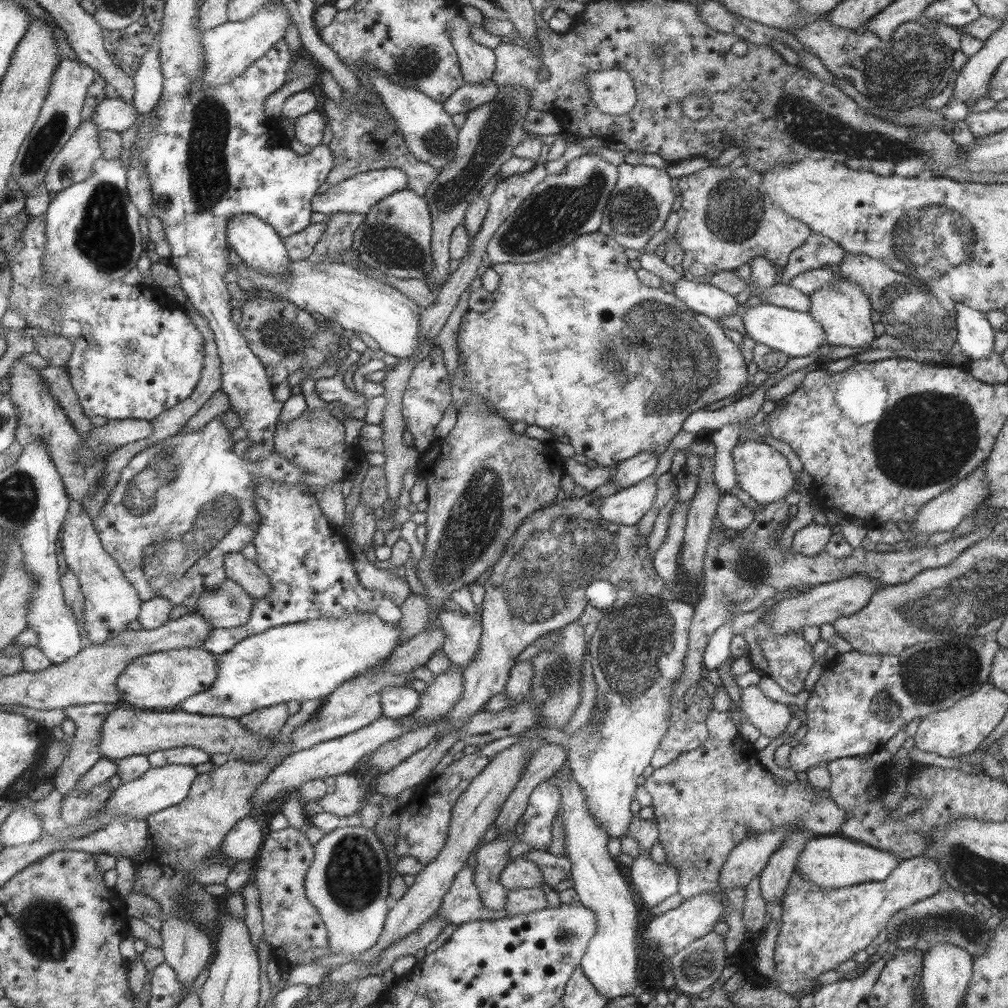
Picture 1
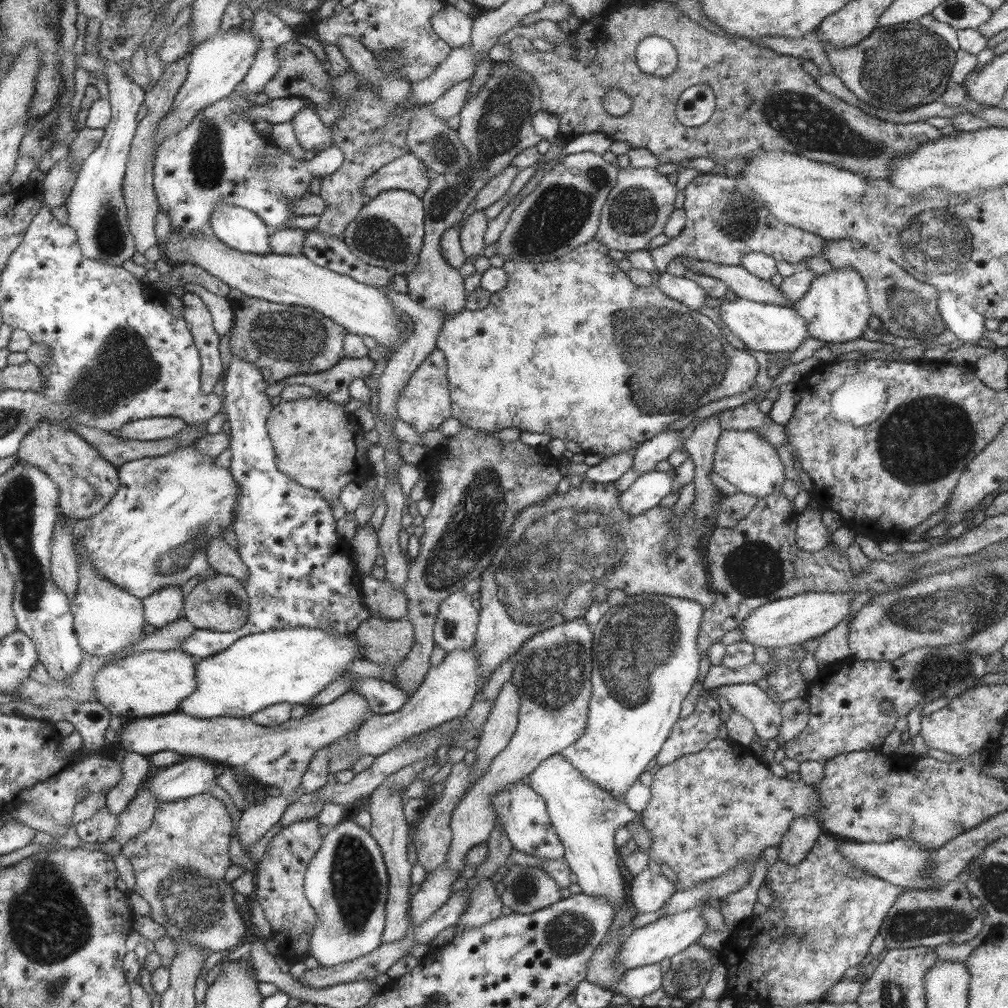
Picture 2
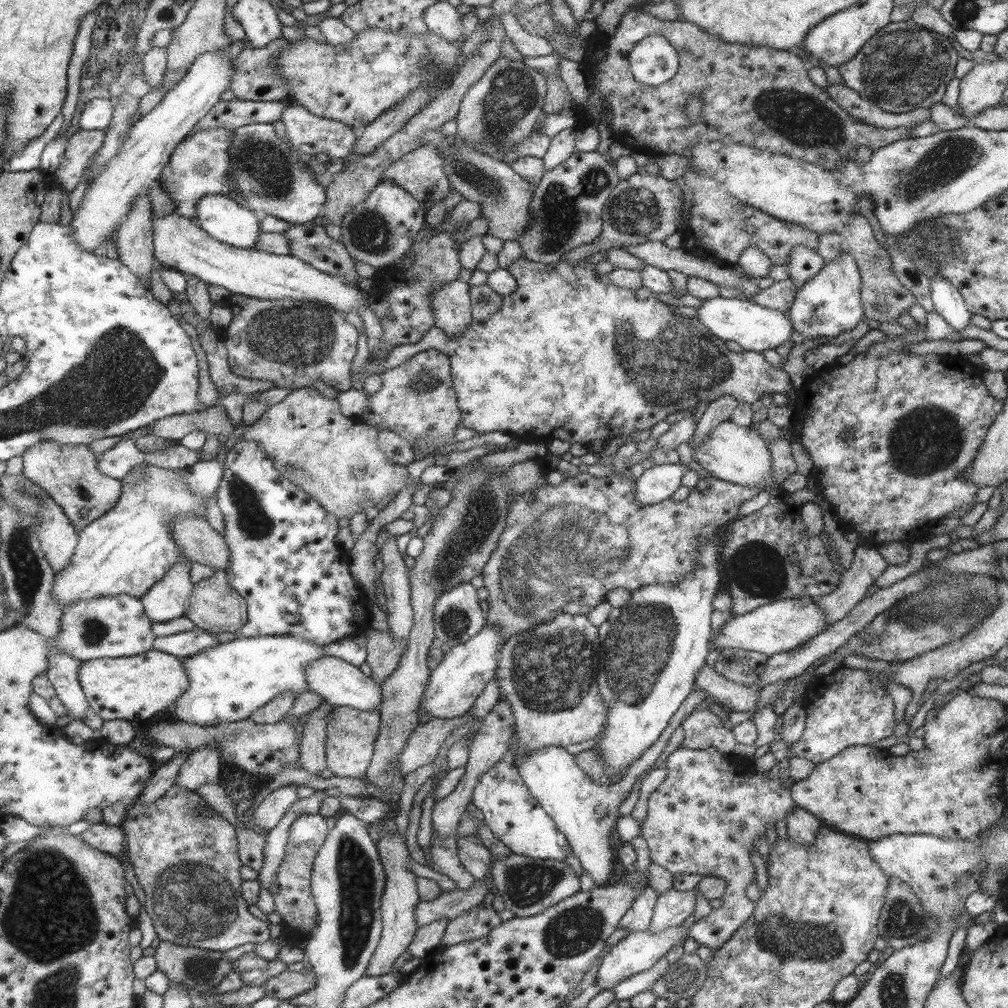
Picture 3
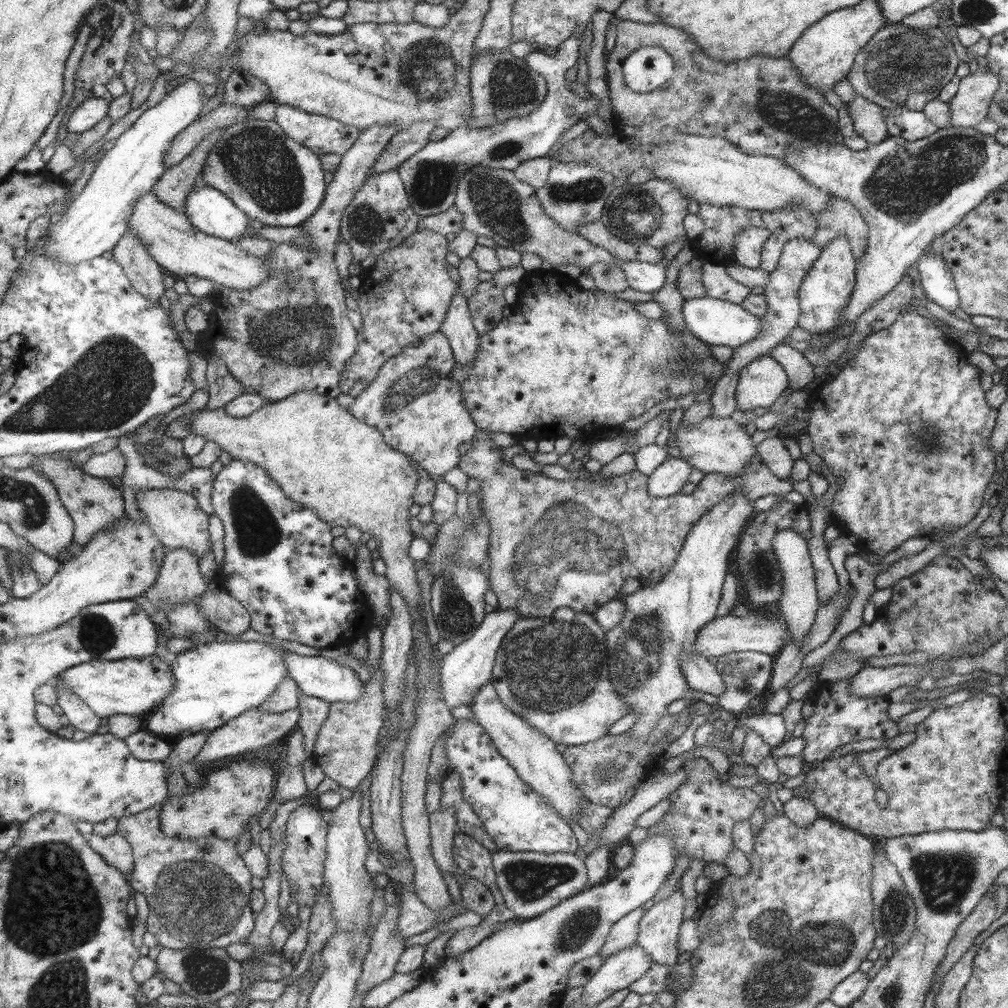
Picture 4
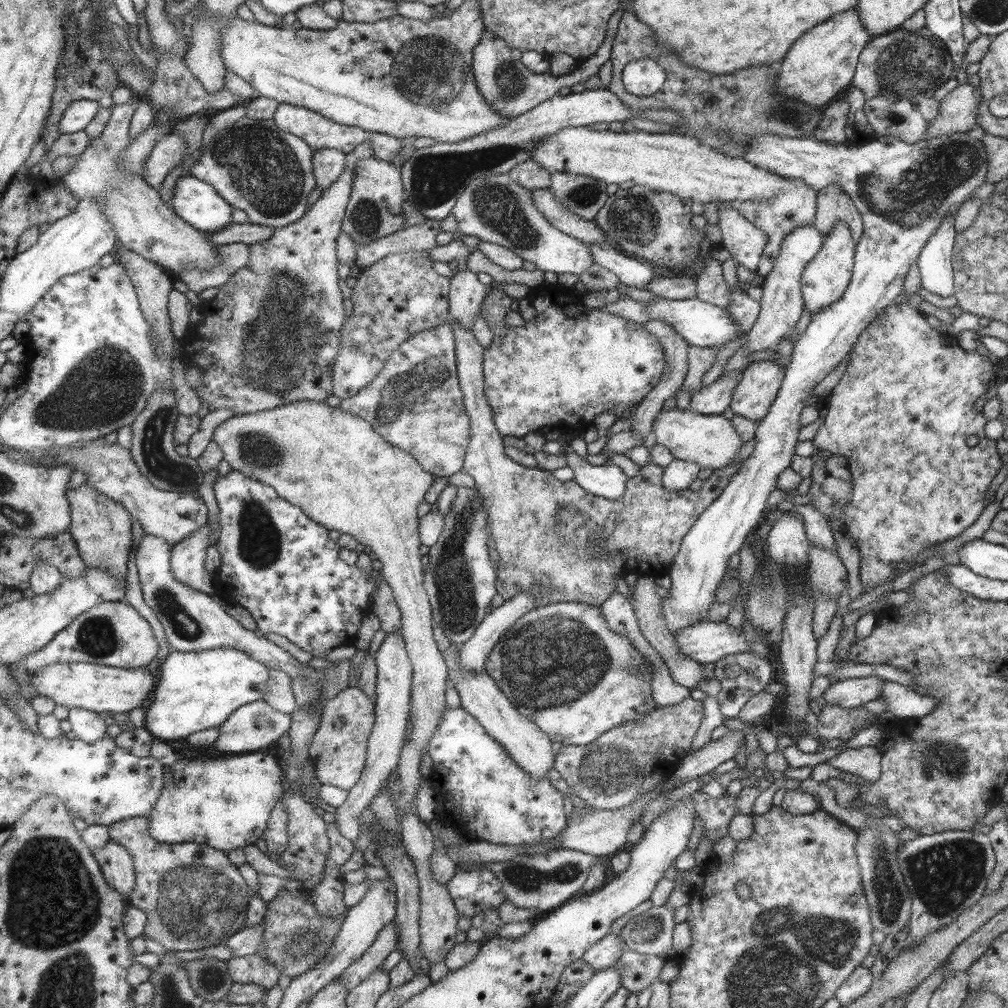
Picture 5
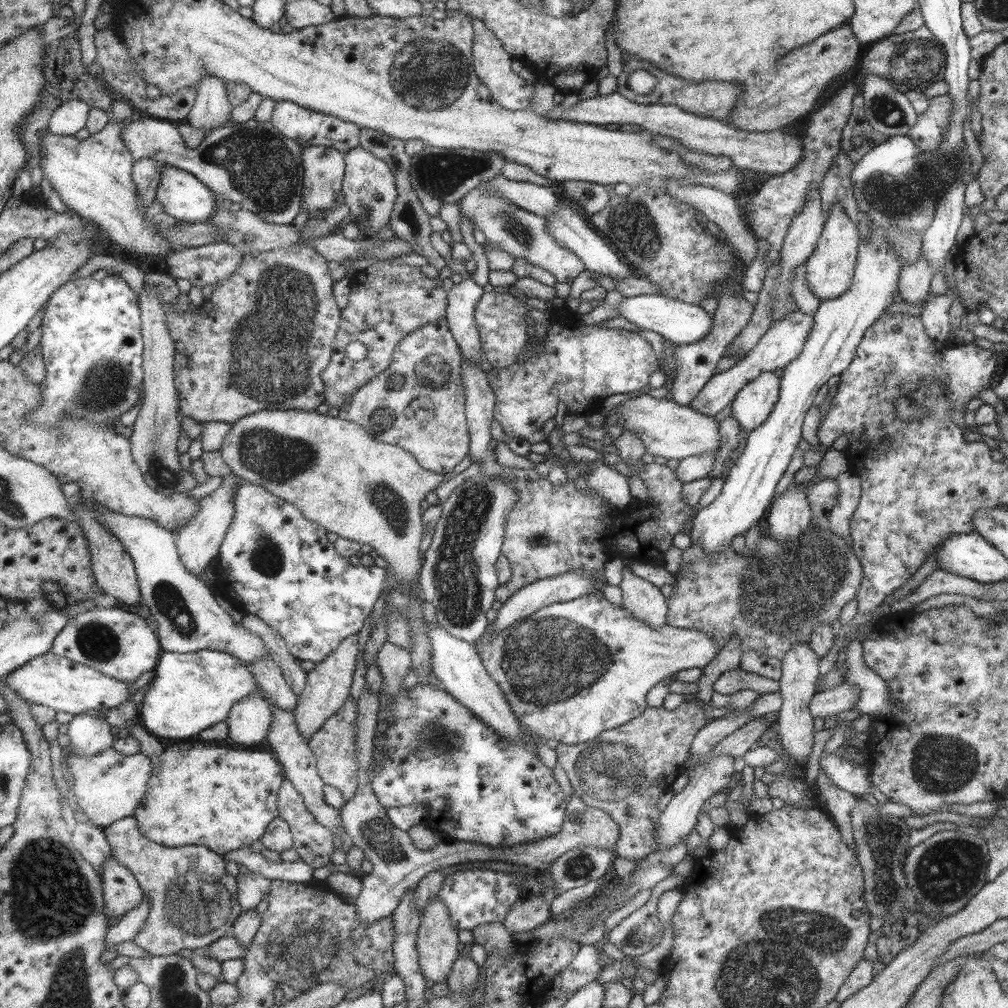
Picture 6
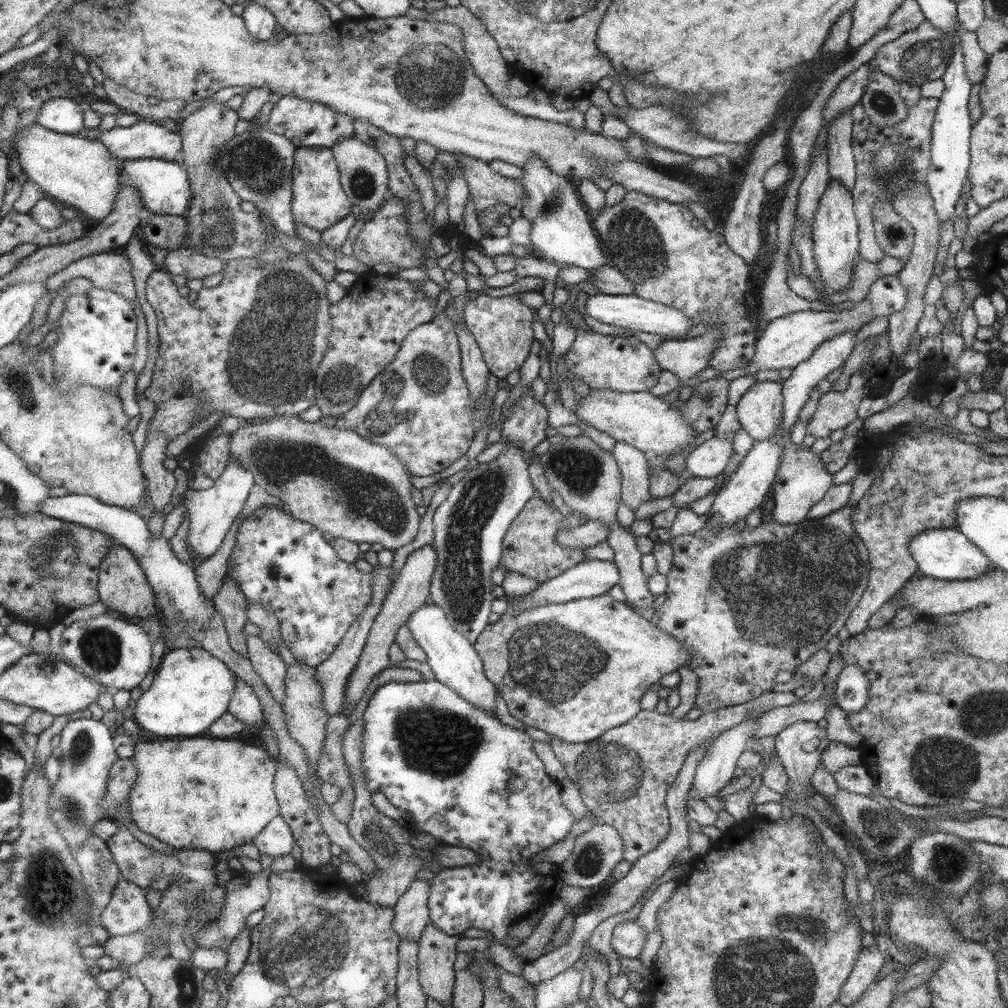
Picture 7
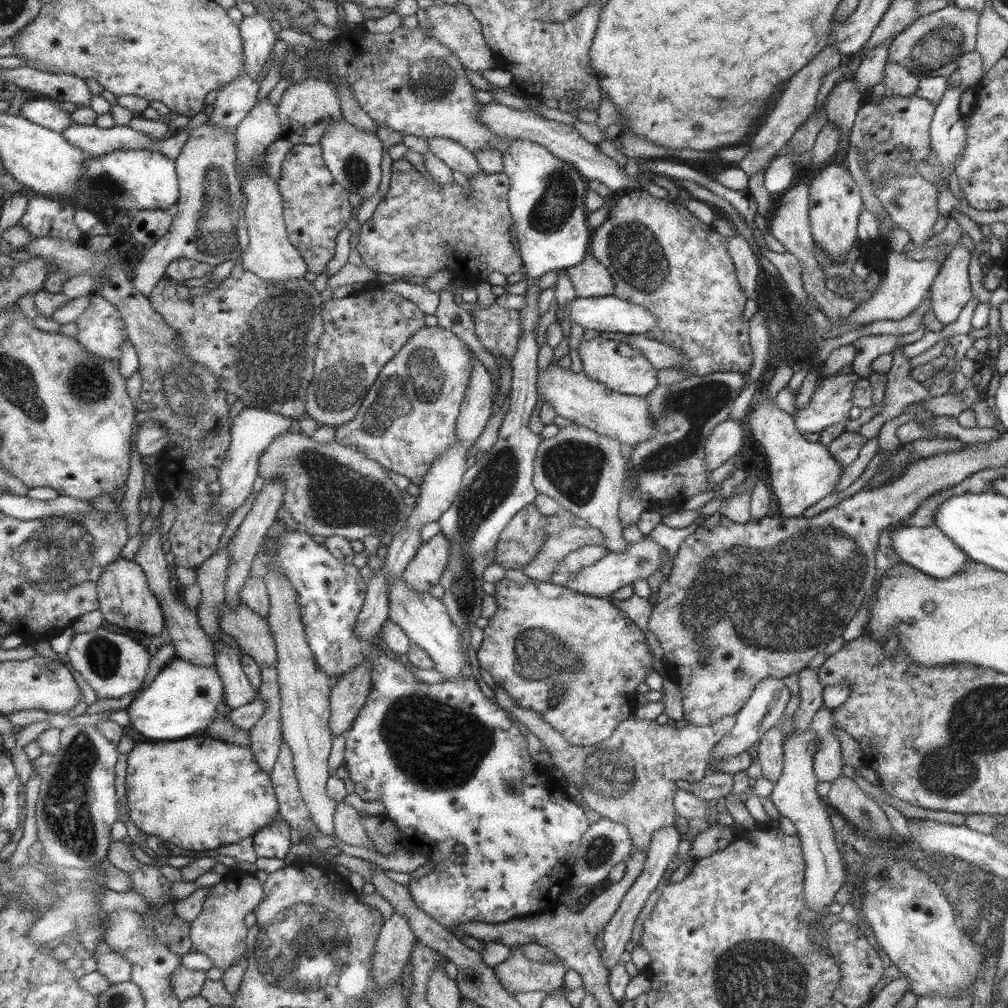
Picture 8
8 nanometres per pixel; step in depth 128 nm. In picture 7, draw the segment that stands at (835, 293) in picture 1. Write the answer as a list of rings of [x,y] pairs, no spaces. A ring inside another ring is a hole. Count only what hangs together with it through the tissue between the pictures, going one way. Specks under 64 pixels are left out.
[[[830,180],[825,192],[819,198],[817,209],[813,214],[810,233],[813,242],[813,260],[817,264],[819,277],[823,280],[825,288],[831,290],[847,290],[851,280],[851,264],[857,254],[857,220],[855,204],[852,202],[851,191],[845,190],[839,182]]]

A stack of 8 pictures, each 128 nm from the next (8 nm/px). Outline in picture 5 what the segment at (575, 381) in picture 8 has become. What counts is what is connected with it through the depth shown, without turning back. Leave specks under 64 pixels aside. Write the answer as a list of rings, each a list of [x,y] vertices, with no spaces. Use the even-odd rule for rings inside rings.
[[[689,409],[660,411],[660,414],[654,417],[648,440],[650,443],[665,447],[673,455],[673,459],[688,461],[700,469],[711,469],[713,472],[730,465],[742,446],[730,420],[722,415],[701,415]]]

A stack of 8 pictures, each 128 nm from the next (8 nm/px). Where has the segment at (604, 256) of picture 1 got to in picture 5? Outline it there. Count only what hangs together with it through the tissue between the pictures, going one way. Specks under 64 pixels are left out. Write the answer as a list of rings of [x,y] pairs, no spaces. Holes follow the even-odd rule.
[[[541,283],[537,287],[529,288],[529,302],[535,309],[535,317],[531,321],[525,321],[521,326],[509,327],[505,335],[495,335],[491,339],[491,343],[484,349],[483,354],[483,374],[484,374],[484,396],[488,399],[488,406],[492,410],[492,418],[495,420],[496,430],[503,438],[516,437],[519,439],[528,432],[542,432],[542,427],[551,425],[557,430],[565,430],[570,435],[579,435],[585,428],[590,427],[593,419],[603,412],[613,412],[615,418],[624,416],[626,410],[631,411],[630,416],[636,410],[637,406],[649,394],[653,386],[660,382],[661,374],[665,370],[665,356],[663,347],[653,334],[643,329],[641,323],[633,323],[618,315],[607,313],[606,311],[597,311],[587,305],[583,305],[581,296],[574,294],[570,290],[559,283],[547,284]],[[772,361],[749,363],[733,389],[728,408],[750,421],[765,417],[779,393],[784,368]]]

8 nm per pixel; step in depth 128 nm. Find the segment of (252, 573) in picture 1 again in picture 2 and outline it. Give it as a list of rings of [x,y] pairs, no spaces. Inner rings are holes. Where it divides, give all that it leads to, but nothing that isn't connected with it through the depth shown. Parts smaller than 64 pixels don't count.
[[[214,537],[206,541],[205,559],[215,569],[216,574],[233,576],[238,581],[247,578],[245,562],[241,561],[240,555],[221,537]]]

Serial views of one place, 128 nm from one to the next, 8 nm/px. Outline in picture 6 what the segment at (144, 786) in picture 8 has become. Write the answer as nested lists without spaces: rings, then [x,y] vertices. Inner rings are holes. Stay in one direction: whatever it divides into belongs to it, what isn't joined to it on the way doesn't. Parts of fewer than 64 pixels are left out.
[[[183,742],[164,746],[161,754],[148,756],[152,762],[148,790],[133,810],[137,830],[145,838],[160,843],[161,846],[199,845],[209,847],[209,850],[217,854],[248,847],[255,840],[260,840],[267,850],[279,854],[292,848],[288,824],[281,817],[275,818],[275,794],[279,793],[283,774],[273,757],[271,752],[239,749],[221,743]]]

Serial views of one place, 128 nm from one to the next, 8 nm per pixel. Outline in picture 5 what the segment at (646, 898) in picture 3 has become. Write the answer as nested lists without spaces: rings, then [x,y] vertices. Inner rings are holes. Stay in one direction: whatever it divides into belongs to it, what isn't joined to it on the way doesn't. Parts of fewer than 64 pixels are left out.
[[[603,935],[600,941],[593,947],[589,947],[581,960],[585,962],[593,972],[604,970],[616,964],[616,961],[621,957],[624,949],[624,944],[619,935]]]

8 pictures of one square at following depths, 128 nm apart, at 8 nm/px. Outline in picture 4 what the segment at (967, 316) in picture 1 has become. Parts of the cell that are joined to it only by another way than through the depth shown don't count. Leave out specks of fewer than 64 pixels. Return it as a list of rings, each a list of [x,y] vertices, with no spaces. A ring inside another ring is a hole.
[[[925,251],[916,263],[921,288],[935,304],[953,312],[958,306],[956,286],[948,265],[939,254]]]

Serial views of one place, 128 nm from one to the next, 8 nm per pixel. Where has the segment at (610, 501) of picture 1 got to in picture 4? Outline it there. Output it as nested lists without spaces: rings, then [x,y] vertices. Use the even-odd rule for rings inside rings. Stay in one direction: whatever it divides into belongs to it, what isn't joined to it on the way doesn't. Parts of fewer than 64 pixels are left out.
[[[677,458],[666,459],[649,477],[648,494],[657,497],[668,497],[680,492],[688,483],[692,467]]]

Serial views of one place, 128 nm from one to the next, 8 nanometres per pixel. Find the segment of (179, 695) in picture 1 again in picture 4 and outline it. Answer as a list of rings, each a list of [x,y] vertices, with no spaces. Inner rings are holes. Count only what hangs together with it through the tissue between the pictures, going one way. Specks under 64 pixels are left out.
[[[152,655],[143,658],[121,660],[91,661],[65,670],[53,681],[56,688],[69,689],[77,693],[105,721],[110,716],[127,714],[139,716],[149,712],[171,694],[176,680],[174,674],[161,657]]]

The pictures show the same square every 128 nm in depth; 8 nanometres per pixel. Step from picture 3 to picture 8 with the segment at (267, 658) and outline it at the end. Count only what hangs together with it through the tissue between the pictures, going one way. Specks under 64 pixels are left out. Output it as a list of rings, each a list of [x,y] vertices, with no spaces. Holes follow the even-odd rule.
[[[172,656],[149,686],[129,704],[130,726],[143,738],[176,741],[201,733],[211,724],[217,706],[224,702],[223,686],[215,667],[203,667]]]

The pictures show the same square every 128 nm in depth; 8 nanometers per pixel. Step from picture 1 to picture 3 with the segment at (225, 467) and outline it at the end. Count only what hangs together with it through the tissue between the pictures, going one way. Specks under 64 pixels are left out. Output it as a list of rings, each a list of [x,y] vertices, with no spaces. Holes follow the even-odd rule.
[[[149,464],[132,468],[123,481],[121,501],[84,528],[71,564],[55,572],[53,597],[59,607],[65,610],[71,603],[105,595],[129,594],[140,599],[179,560],[183,554],[170,534],[171,520],[185,514],[199,518],[205,515],[201,495],[187,491],[187,484],[179,482],[179,472]]]

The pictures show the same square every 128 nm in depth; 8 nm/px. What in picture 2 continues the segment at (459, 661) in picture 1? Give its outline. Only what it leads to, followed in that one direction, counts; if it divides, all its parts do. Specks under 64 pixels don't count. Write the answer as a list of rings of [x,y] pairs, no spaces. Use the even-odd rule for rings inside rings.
[[[461,589],[449,594],[444,602],[441,602],[432,635],[437,646],[441,647],[445,653],[463,650],[463,648],[471,648],[474,643],[477,625],[477,610],[471,606],[471,596]]]

